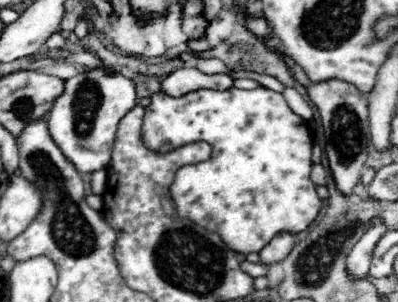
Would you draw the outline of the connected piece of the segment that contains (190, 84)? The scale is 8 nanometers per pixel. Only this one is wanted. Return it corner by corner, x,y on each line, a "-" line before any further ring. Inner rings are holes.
178,68
172,74
168,74
162,82
162,92
168,96
184,96
202,88
212,90
228,90
232,88
232,76
228,74
202,74
198,68

